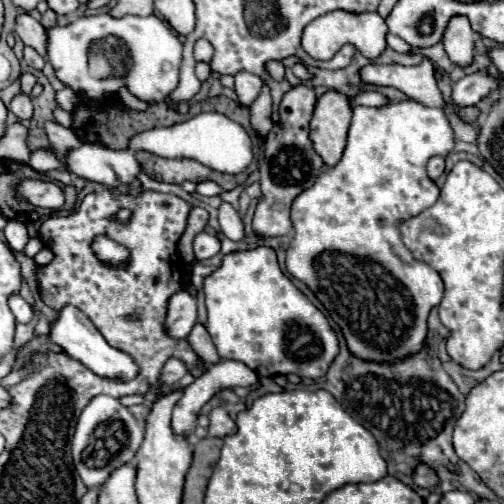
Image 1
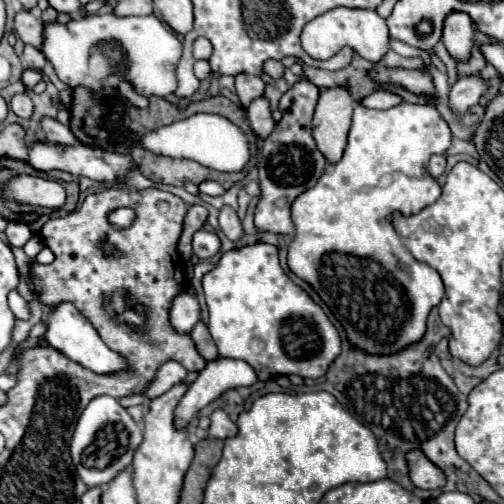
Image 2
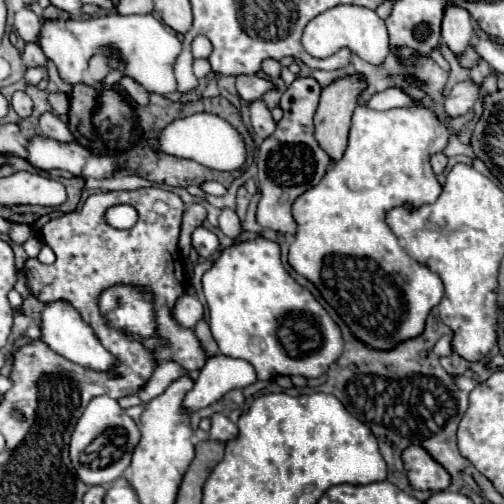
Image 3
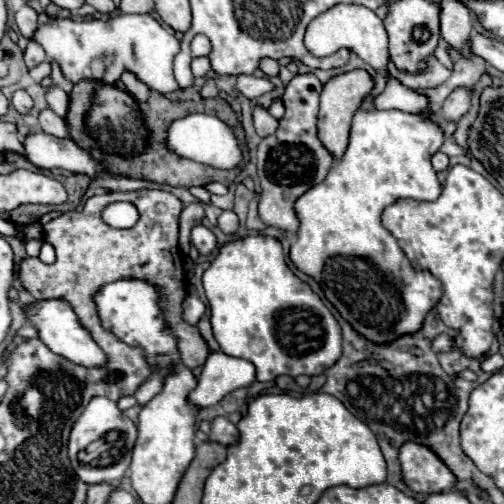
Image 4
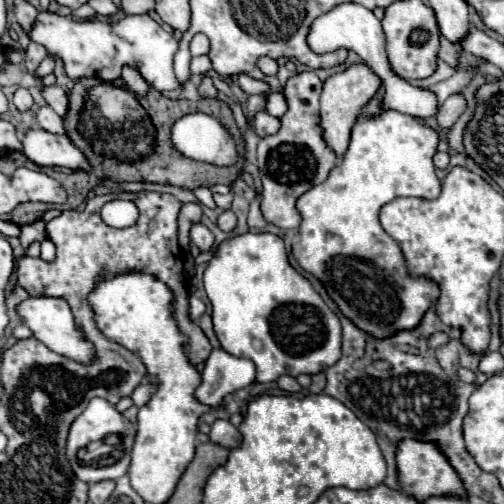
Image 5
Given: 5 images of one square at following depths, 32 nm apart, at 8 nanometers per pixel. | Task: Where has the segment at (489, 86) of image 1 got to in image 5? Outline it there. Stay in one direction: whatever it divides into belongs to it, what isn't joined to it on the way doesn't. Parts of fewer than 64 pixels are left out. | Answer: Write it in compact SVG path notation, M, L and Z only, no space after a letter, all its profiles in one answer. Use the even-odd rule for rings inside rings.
M450 96L442 106L440 106L440 110L438 110L438 114L436 114L436 124L438 124L438 128L440 130L448 130L448 128L452 128L452 124L458 120L458 116L464 112L464 108L466 108L466 102L464 102L464 98L462 96Z

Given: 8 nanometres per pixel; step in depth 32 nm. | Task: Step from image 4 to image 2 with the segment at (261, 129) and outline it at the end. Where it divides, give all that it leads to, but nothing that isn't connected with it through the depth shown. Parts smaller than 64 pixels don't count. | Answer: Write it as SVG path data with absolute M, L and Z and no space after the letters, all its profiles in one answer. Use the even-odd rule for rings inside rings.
M256 98L248 106L248 120L250 120L252 130L260 138L268 138L270 132L274 130L274 126L276 126L276 122L274 122L274 118L270 114L270 106L268 106L266 98Z

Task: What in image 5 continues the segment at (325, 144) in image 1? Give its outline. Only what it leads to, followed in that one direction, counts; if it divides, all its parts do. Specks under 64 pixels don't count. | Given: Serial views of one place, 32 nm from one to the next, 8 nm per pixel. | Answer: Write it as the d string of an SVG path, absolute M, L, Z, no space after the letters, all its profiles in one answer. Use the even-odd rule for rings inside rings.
M364 62L360 64L352 64L348 66L348 70L336 72L332 74L326 82L324 82L324 92L320 96L320 116L322 116L322 128L324 128L324 138L328 140L328 144L336 150L338 156L344 156L344 152L348 150L350 144L350 132L354 122L358 120L358 116L362 114L364 106L378 94L378 90L382 88L382 80L380 76Z

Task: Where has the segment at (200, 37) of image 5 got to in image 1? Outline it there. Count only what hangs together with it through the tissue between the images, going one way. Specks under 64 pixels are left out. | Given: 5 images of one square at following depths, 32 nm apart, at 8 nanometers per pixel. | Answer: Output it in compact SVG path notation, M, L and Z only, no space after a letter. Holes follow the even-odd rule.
M200 38L200 40L194 44L194 58L196 58L196 60L210 62L210 58L212 58L212 52L214 52L212 44L210 44L208 40L204 40L204 38Z

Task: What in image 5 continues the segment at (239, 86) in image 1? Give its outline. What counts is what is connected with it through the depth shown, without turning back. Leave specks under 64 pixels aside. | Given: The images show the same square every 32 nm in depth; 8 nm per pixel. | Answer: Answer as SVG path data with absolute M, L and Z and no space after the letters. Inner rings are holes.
M240 74L240 76L238 76L238 84L240 84L240 88L242 88L246 94L264 94L264 92L268 92L268 84L266 84L266 82L252 80L252 78L248 78L246 74Z

